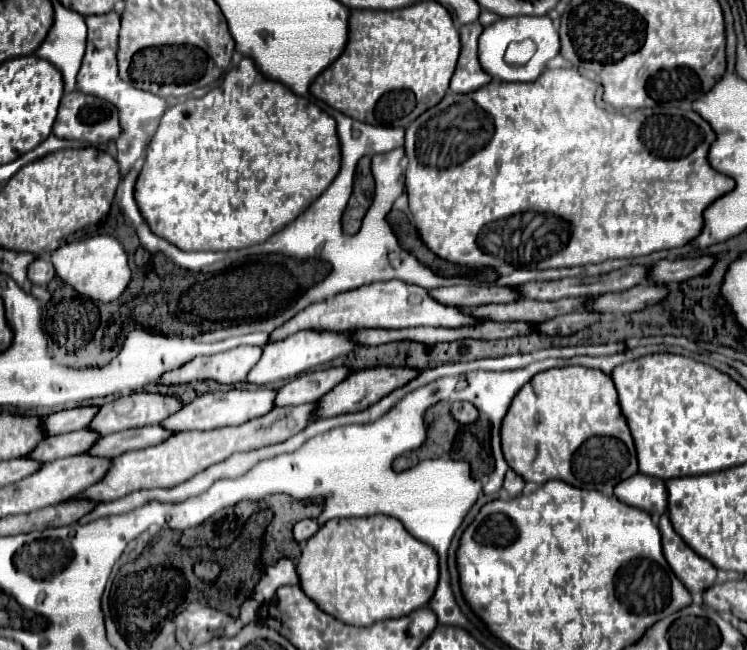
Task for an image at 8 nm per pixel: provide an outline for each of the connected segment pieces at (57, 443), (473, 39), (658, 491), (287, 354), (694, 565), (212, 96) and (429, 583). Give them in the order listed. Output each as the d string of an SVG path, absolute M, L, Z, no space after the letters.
M75 430L71 434L59 434L57 438L45 438L41 440L29 454L27 458L35 462L53 462L57 458L67 458L75 456L81 452L87 452L89 446L99 438L99 434L93 434L93 430Z
M471 22L465 26L459 26L461 36L461 54L457 60L457 68L451 78L451 90L453 92L473 92L479 86L485 86L491 82L491 76L483 72L477 60L477 38L483 32L483 26L479 22Z
M637 472L633 478L619 482L615 486L615 496L635 508L641 508L657 520L667 510L667 488L665 482L653 476Z
M301 332L301 334L293 334L281 342L273 342L267 344L263 348L263 356L261 360L251 368L251 372L247 374L247 382L253 386L267 386L267 384L275 384L279 380L289 380L295 378L319 364L325 364L337 356L343 356L347 352L351 352L353 348L345 342L345 338L349 338L349 334L353 332L345 332L345 334L313 334L313 332Z
M667 514L659 518L663 556L673 570L673 574L683 582L691 594L701 594L717 580L717 568L705 558L697 556L683 538L673 530Z
M243 58L237 64L237 68L231 68L225 74L223 82L217 88L209 90L205 96L187 98L187 100L181 100L175 106L167 108L167 112L161 116L157 132L151 136L151 140L147 144L145 164L139 172L137 184L135 184L135 202L141 210L141 216L149 224L149 230L153 234L157 234L159 238L165 238L167 242L175 244L179 250L185 250L185 252L237 250L237 248L247 248L247 246L261 244L271 234L279 232L283 226L293 222L303 212L303 208L309 206L333 182L333 178L339 172L339 166L341 166L341 150L339 150L339 138L337 138L337 132L335 132L335 120L329 114L325 114L319 106L315 106L309 100L305 100L303 96L297 96L295 92L291 92L281 82L265 78L257 70L257 66L253 64L251 58Z
M391 516L341 518L329 520L313 538L309 538L297 562L297 576L305 596L311 598L323 612L351 626L369 626L379 620L401 618L425 606L437 586L439 558L431 546L411 538L403 524Z

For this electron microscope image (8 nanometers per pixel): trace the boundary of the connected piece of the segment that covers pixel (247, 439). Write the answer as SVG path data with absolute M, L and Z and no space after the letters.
M303 404L303 406L289 406L289 408L273 408L269 414L253 418L239 426L229 428L217 428L207 432L181 432L169 436L165 442L157 446L149 446L145 450L125 452L111 460L111 468L107 474L93 486L89 486L85 492L73 496L71 500L93 500L93 502L111 502L117 498L123 498L135 490L149 490L149 488L173 488L201 470L229 458L233 452L247 452L253 448L261 448L267 444L285 442L299 430L303 430L311 422L311 412L315 410L315 404Z

